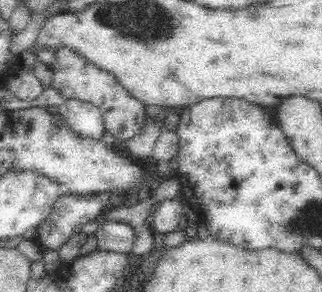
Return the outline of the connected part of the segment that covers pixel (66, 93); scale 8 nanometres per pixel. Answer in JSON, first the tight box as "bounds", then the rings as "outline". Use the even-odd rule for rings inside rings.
{"bounds":[49,48,148,142],"outline":[[[66,48],[55,53],[49,68],[53,72],[51,87],[55,88],[62,98],[86,101],[97,106],[101,112],[105,130],[115,139],[124,142],[140,132],[148,117],[144,110],[145,104],[128,95],[112,75],[102,72],[96,66],[91,66],[81,56]]]}

